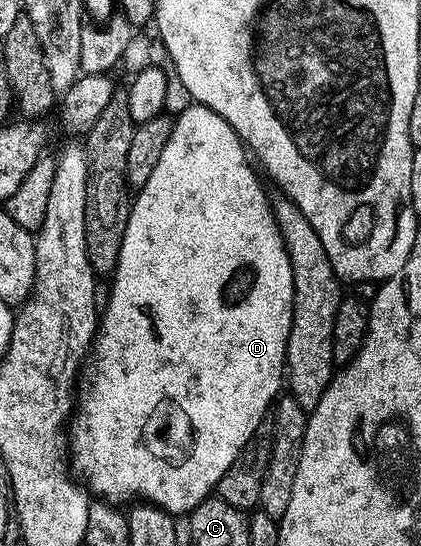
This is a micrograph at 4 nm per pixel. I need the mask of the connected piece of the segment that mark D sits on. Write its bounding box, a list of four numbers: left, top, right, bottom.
[68,102,294,517]

